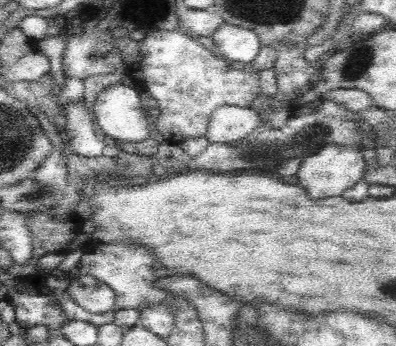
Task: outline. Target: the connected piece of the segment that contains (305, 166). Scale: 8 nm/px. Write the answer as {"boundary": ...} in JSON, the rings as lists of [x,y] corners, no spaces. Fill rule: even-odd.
{"boundary":[[[324,144],[320,149],[317,149],[315,154],[302,160],[299,172],[297,172],[297,180],[301,186],[305,186],[305,190],[309,192],[311,198],[339,196],[365,176],[367,164],[361,151],[362,149],[357,145]]]}

